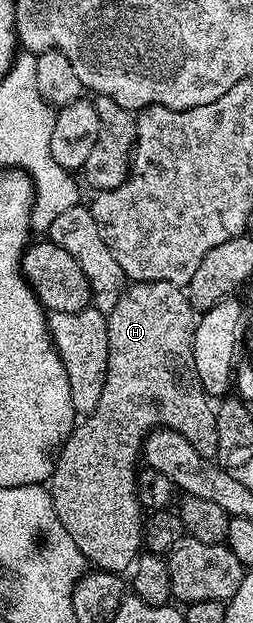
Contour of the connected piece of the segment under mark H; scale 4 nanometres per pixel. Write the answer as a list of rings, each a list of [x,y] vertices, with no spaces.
[[[135,282],[127,285],[113,299],[113,302],[114,307],[108,310],[106,314],[106,323],[108,324],[108,372],[104,380],[104,392],[100,394],[100,404],[96,404],[94,411],[85,415],[68,436],[68,440],[62,446],[62,451],[58,453],[58,459],[54,462],[54,474],[50,477],[48,489],[54,501],[56,516],[60,520],[60,524],[64,524],[68,536],[72,536],[72,540],[76,540],[76,548],[80,548],[80,552],[84,552],[87,563],[91,567],[107,572],[123,572],[122,570],[129,571],[133,567],[144,546],[144,507],[138,502],[136,467],[139,465],[137,462],[140,462],[140,451],[143,449],[143,441],[146,436],[159,427],[174,430],[180,436],[184,436],[184,439],[194,445],[200,453],[210,456],[218,449],[218,433],[216,432],[216,420],[214,419],[215,407],[206,394],[205,388],[201,386],[200,376],[197,375],[196,363],[193,360],[193,332],[196,323],[196,312],[186,298],[185,289],[174,286],[170,282]]]

